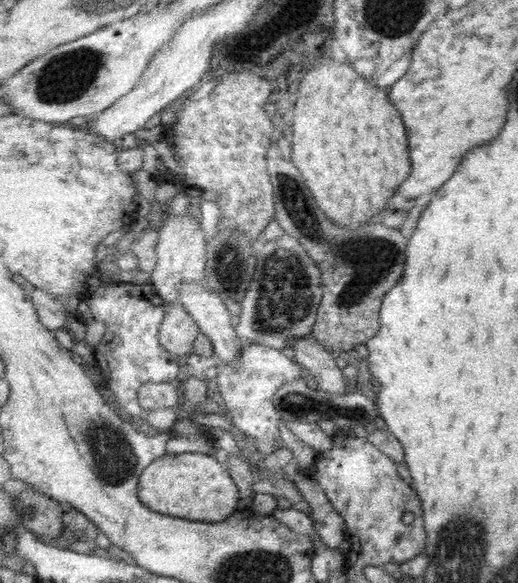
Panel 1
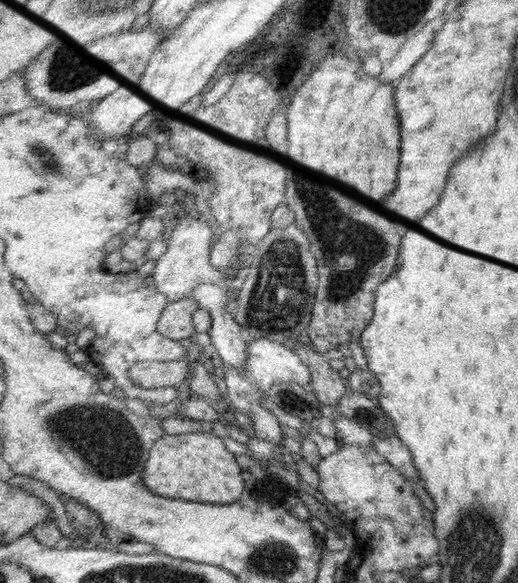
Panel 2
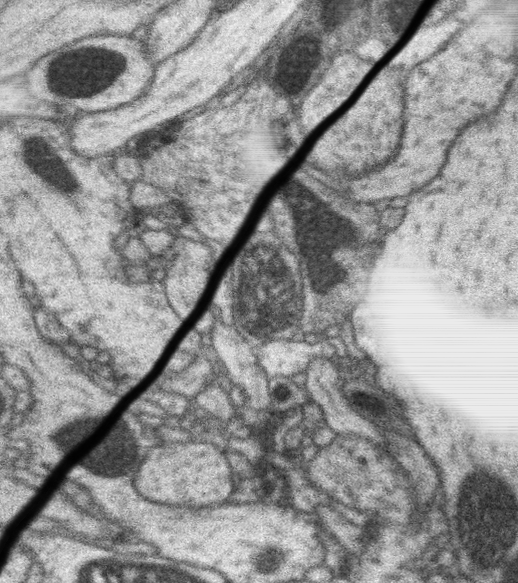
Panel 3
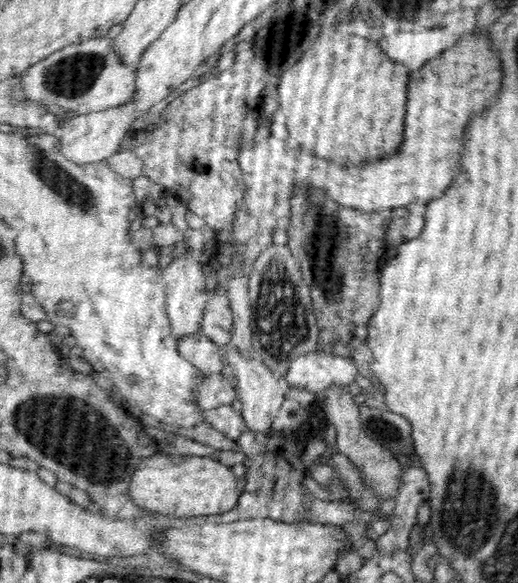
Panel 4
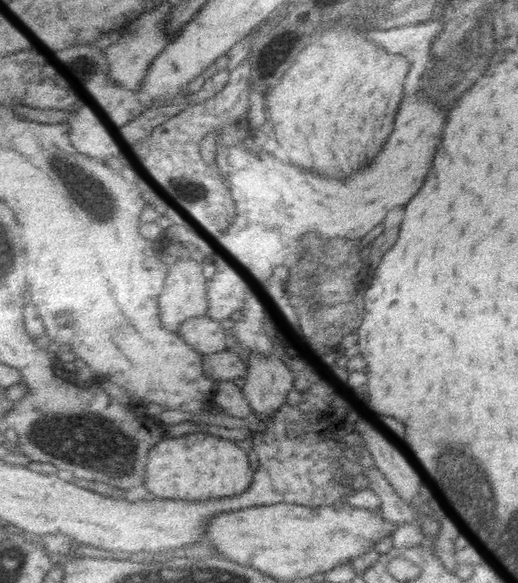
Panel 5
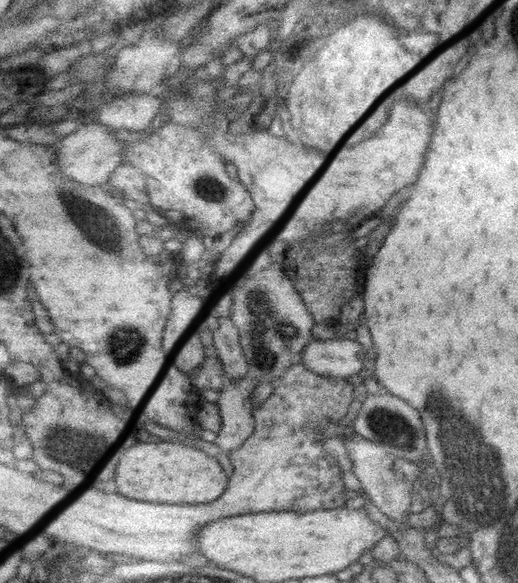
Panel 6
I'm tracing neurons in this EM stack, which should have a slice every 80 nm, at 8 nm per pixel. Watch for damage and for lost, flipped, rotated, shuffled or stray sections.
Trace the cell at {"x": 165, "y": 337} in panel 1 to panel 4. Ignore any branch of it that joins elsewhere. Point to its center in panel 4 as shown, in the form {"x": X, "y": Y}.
{"x": 199, "y": 349}

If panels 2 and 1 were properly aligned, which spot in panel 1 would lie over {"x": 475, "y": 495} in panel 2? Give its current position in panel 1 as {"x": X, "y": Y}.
{"x": 468, "y": 487}

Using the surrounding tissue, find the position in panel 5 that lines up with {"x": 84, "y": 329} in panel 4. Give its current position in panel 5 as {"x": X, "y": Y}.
{"x": 85, "y": 337}

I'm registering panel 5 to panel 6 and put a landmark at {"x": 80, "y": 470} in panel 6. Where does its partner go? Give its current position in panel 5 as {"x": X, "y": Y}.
{"x": 74, "y": 458}

